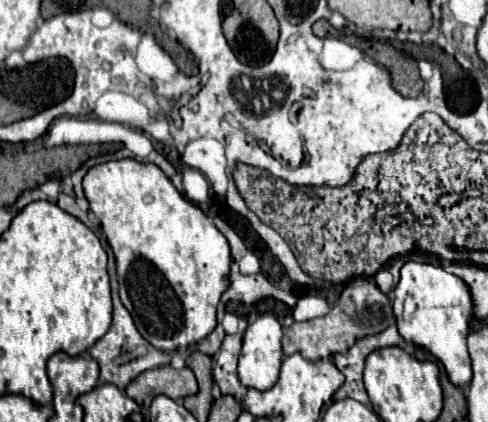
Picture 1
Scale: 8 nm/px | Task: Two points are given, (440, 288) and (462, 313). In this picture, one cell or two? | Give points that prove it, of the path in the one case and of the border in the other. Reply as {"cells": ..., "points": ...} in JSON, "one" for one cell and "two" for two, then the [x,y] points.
{"cells":"one","points":[[464,297]]}

